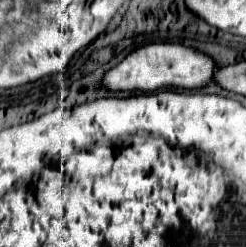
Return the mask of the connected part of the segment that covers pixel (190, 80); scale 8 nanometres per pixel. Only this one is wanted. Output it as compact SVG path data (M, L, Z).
M151 42L145 47L135 49L119 65L109 69L103 75L99 87L105 87L107 91L145 91L145 93L165 89L165 87L197 89L211 83L213 71L215 71L213 59L203 55L201 51L183 47L176 42Z

